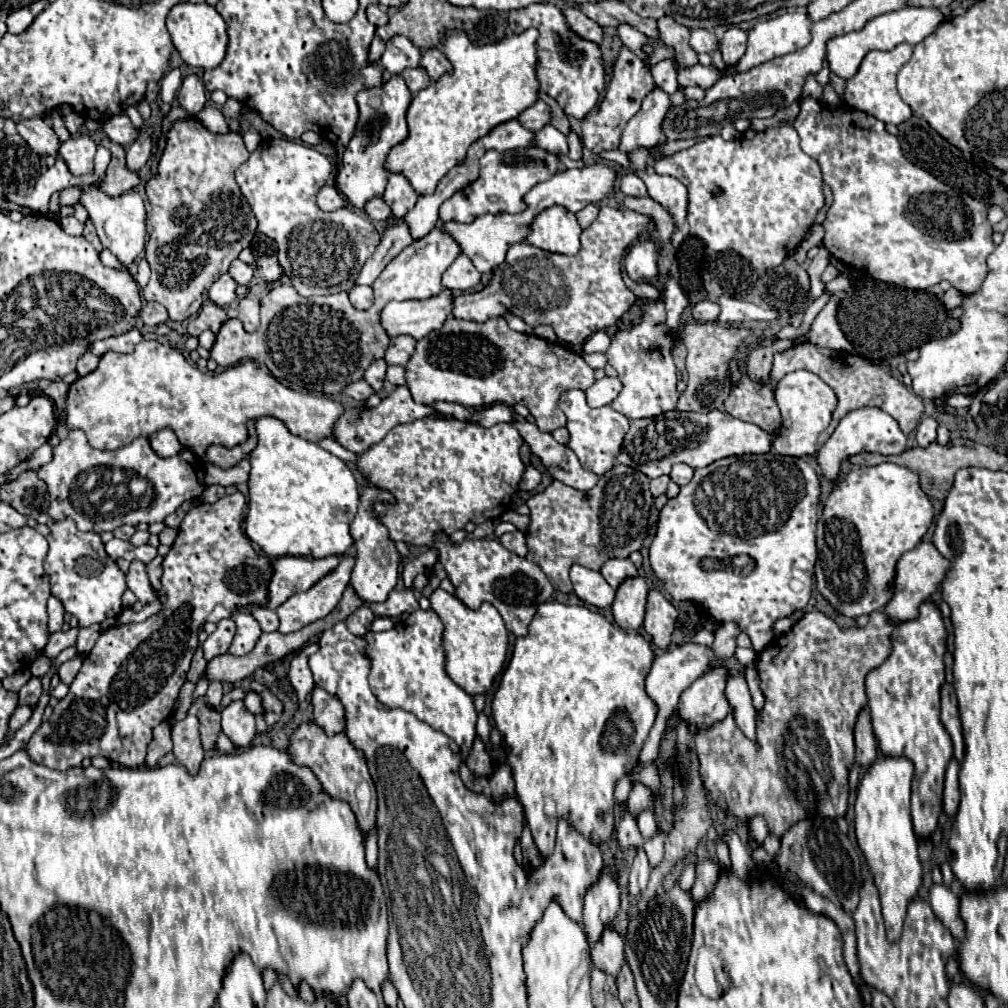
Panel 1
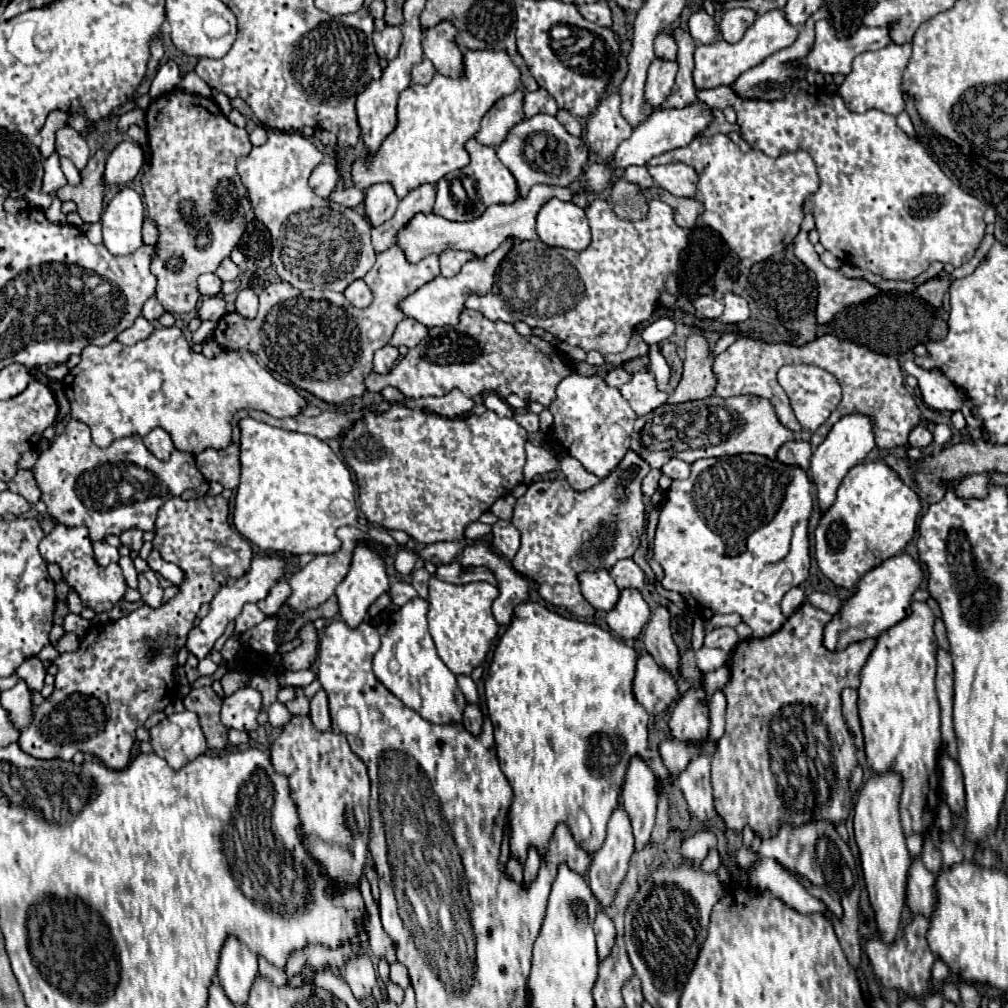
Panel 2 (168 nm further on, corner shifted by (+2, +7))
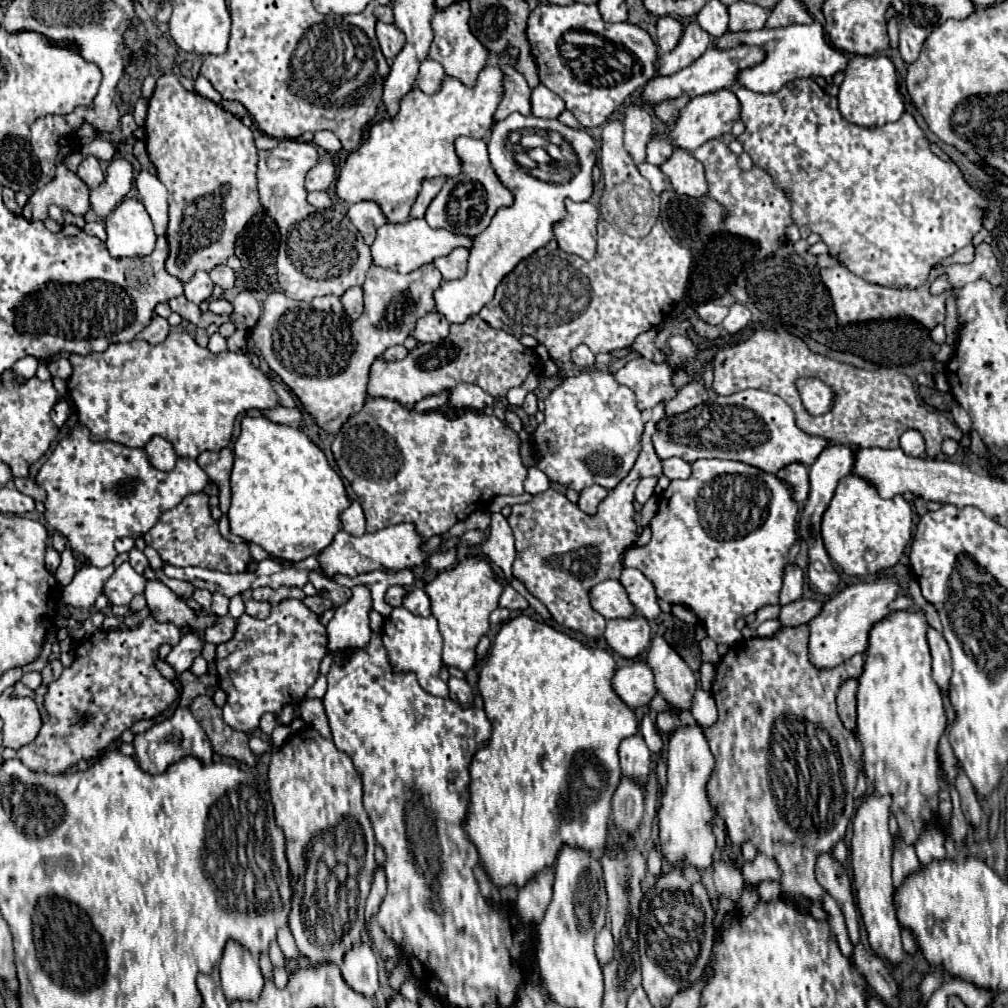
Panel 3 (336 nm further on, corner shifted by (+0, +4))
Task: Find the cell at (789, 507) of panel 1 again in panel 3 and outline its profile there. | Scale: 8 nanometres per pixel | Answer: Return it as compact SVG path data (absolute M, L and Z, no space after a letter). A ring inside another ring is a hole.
M696 460L690 478L672 480L662 492L658 512L650 520L650 542L646 546L630 546L622 554L622 566L640 570L654 584L658 598L688 606L714 642L732 646L732 640L736 642L734 626L740 616L754 614L764 604L778 604L784 566L800 550L796 536L798 514L790 486L774 474L734 460Z

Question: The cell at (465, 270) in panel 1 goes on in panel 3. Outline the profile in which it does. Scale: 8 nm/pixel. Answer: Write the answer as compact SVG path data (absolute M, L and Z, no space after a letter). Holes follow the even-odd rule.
M454 248L448 256L436 258L434 266L440 270L444 280L456 280L466 274L466 260L468 260L468 248Z

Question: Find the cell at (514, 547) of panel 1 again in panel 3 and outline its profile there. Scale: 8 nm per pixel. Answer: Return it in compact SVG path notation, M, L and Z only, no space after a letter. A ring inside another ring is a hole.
M500 512L492 514L490 522L490 534L488 540L482 544L482 554L488 556L488 560L502 570L507 582L512 578L512 562L516 558L514 550L514 536L506 522L506 518Z

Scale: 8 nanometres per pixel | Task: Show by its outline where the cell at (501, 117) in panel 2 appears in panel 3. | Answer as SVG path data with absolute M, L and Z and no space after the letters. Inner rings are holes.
M506 50L506 54L498 56L498 68L504 74L504 94L496 108L494 118L504 120L512 112L520 112L530 116L530 86L526 78L514 68L514 58L518 58L518 50Z

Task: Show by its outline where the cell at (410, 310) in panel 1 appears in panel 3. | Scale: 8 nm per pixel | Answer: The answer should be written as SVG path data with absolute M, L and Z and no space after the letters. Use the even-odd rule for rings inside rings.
M514 112L508 118L504 118L504 120L494 124L492 136L490 136L490 142L488 142L490 164L492 164L494 172L498 174L500 182L514 194L514 202L508 208L498 210L494 214L494 218L492 218L490 226L474 238L472 248L470 248L470 262L468 262L466 276L460 278L460 280L444 282L434 292L436 310L440 314L444 314L448 318L448 322L464 322L468 316L478 314L480 308L492 300L494 290L502 282L502 278L506 274L510 274L520 260L524 260L530 254L534 254L536 250L544 248L554 238L554 224L562 222L562 218L566 216L566 208L564 208L564 200L566 198L572 198L574 202L590 200L590 196L594 192L592 168L596 164L596 152L594 152L596 144L584 130L580 130L578 134L580 134L580 140L574 140L574 138L570 138L572 136L570 128L562 128L560 124L556 126L556 124L552 124L552 120L542 120L542 118L536 118L536 116L522 116L518 112ZM524 128L556 130L562 136L566 136L566 140L572 144L572 148L574 148L574 152L578 156L578 164L584 166L584 162L590 162L588 174L586 174L586 168L580 168L568 182L554 184L554 182L538 180L538 178L530 176L524 168L514 166L518 162L514 160L514 152L510 152L506 148L506 140L508 140L510 132L524 130Z

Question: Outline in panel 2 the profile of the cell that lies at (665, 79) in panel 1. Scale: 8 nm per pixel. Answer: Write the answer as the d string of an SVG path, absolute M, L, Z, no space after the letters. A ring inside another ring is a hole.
M662 33L656 37L654 41L654 49L656 49L656 57L658 59L676 59L676 43L672 39L672 35Z

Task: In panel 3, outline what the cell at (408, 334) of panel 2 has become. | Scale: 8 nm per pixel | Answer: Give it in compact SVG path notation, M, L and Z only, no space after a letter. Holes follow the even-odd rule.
M430 312L428 316L418 320L412 336L418 342L440 342L442 338L446 338L448 328L450 328L450 324L446 322L446 318L442 318L442 314Z

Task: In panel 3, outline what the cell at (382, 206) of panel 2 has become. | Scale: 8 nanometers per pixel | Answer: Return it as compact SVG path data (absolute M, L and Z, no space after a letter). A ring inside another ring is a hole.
M358 202L348 208L348 218L356 226L356 230L362 234L364 242L370 246L374 242L376 230L386 224L386 218L376 202Z

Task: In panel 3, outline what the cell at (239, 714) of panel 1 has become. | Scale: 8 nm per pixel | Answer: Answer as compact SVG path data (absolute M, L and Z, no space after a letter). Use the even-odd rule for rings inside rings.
M286 598L278 602L266 620L242 614L236 620L232 640L216 648L218 680L226 692L224 722L234 730L250 734L258 728L262 714L280 714L286 704L300 704L320 674L324 654L326 626L302 600Z

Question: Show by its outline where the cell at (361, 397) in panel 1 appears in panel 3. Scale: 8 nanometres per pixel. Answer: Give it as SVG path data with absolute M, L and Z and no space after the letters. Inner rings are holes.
M476 314L462 324L450 326L450 336L438 344L418 344L404 360L388 362L378 356L370 366L368 396L396 400L408 408L430 394L438 394L444 388L454 388L458 382L474 382L488 394L504 398L514 386L520 386L526 376L536 368L536 354L524 348L518 338L504 330L490 328Z

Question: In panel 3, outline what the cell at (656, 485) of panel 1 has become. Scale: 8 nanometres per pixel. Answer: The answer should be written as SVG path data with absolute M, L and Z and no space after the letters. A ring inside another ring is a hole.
M642 478L636 488L636 502L644 504L654 494L654 488L656 488L656 478Z

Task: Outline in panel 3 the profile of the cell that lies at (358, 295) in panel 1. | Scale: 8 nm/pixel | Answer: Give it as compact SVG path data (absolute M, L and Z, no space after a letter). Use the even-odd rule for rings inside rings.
M360 286L346 290L346 294L340 300L342 300L342 306L350 318L358 318L362 314L364 304L362 304L362 288Z

